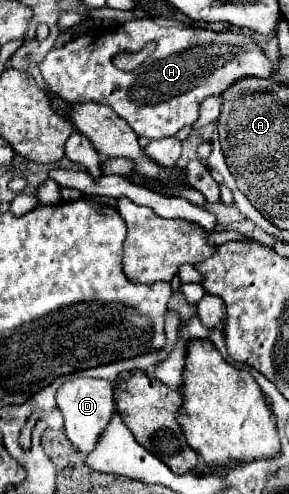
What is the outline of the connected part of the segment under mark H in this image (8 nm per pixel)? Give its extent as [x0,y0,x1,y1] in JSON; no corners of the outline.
[40,19,272,139]

